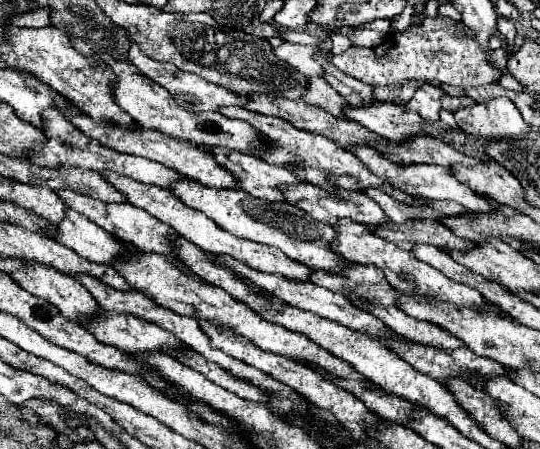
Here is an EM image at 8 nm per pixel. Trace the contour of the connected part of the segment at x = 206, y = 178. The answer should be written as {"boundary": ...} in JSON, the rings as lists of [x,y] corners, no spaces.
{"boundary":[[[69,111],[63,113],[77,129],[81,129],[87,137],[99,141],[101,145],[113,149],[113,151],[119,151],[119,153],[129,153],[129,155],[141,155],[141,157],[147,157],[151,161],[157,161],[169,169],[175,169],[195,181],[199,181],[201,185],[209,185],[209,187],[215,187],[215,189],[237,189],[237,183],[233,181],[233,175],[231,173],[225,173],[225,169],[221,169],[221,165],[217,165],[217,161],[213,161],[213,157],[209,157],[209,153],[201,153],[197,149],[191,149],[189,145],[177,141],[177,139],[171,139],[167,135],[161,135],[157,131],[147,131],[147,129],[139,129],[139,131],[129,131],[129,129],[121,129],[117,125],[111,125],[111,123],[99,123],[99,121],[93,121],[91,117],[87,117],[85,113],[81,115],[71,115]]]}

